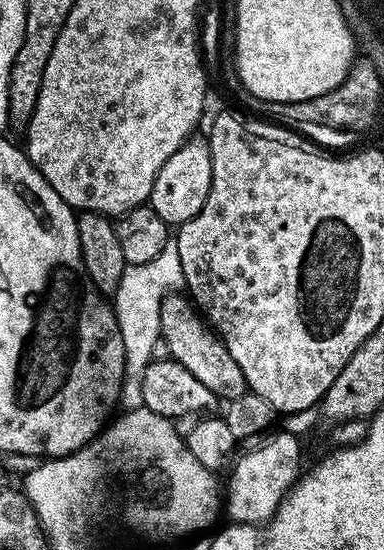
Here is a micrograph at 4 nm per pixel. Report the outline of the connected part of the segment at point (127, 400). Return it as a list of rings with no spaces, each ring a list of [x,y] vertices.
[[[168,240],[165,248],[149,264],[127,265],[121,276],[121,284],[117,284],[113,295],[115,319],[121,328],[121,344],[125,344],[125,381],[119,391],[119,402],[124,411],[136,410],[143,405],[141,396],[141,380],[145,376],[145,368],[152,362],[152,346],[161,332],[161,300],[165,296],[182,291],[185,283],[181,272],[181,256],[177,256],[177,244]]]

